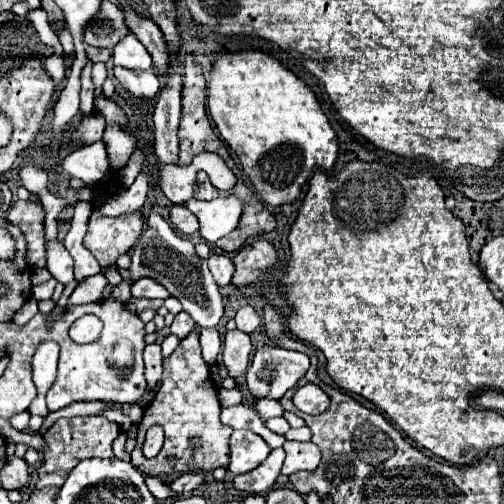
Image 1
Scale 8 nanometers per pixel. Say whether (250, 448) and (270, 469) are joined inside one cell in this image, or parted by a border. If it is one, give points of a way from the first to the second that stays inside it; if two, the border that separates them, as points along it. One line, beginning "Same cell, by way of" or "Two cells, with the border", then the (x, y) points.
Two cells, with the border (232, 476), (245, 475), (248, 474), (250, 471), (256, 470), (256, 467), (259, 467), (268, 458), (268, 455), (271, 453), (271, 449)

